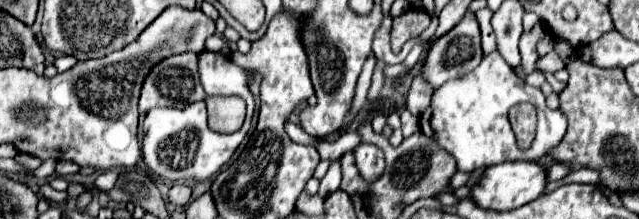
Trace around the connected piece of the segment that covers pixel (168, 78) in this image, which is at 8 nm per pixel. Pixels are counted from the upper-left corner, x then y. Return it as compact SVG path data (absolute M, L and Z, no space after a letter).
M180 53L180 55L172 55L168 59L162 59L156 67L152 67L152 71L146 75L144 85L142 85L142 93L140 93L140 103L138 109L140 113L150 111L152 107L186 107L194 101L204 99L204 91L202 85L198 81L198 69L196 69L196 53Z

